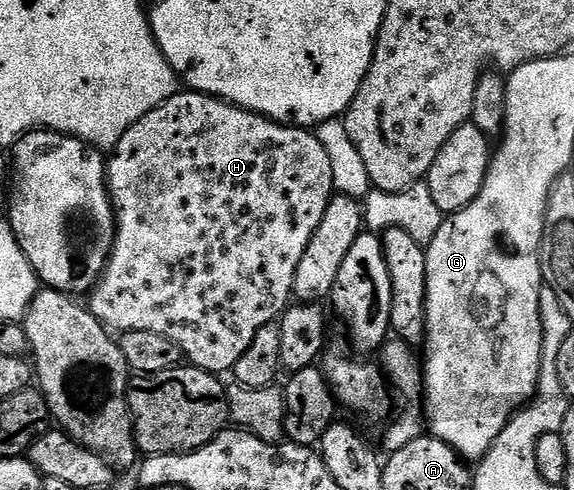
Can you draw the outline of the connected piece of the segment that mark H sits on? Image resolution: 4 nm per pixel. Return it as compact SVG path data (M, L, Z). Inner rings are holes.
M197 92L175 94L167 102L148 112L148 116L138 118L136 124L127 128L120 141L114 143L114 149L109 155L106 184L110 187L110 202L116 211L114 247L110 250L106 271L96 289L89 295L90 313L95 314L103 326L114 332L131 330L168 336L170 343L180 351L181 357L182 354L186 357L183 359L189 365L219 376L225 375L225 370L226 373L233 371L236 360L244 356L248 344L252 344L256 337L256 332L260 332L260 328L264 328L269 322L278 322L282 313L291 305L294 292L292 280L296 280L296 267L304 257L308 240L312 240L312 232L320 228L320 220L324 220L330 199L336 194L332 160L328 160L328 152L324 152L324 144L320 144L317 133L300 126L285 126L283 122L274 122L263 114L241 110L232 102Z

